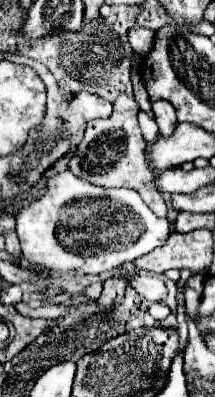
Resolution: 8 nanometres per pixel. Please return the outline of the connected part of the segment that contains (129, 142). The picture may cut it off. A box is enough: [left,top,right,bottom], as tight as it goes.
[68,95,166,217]

